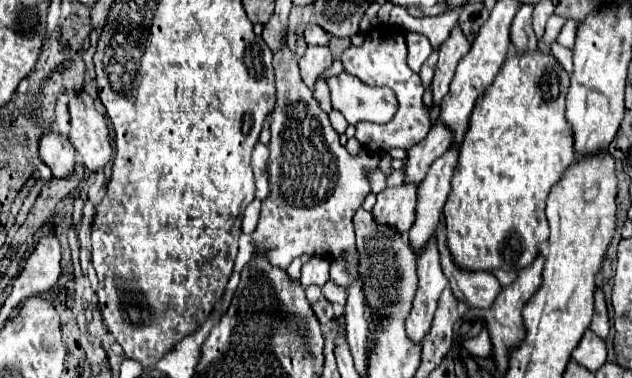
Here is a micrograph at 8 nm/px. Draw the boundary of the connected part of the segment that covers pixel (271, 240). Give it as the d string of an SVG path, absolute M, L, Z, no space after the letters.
M288 45L274 53L274 73L276 107L272 111L272 139L268 145L270 195L262 201L254 245L264 249L268 261L282 269L300 255L350 259L356 253L352 217L372 191L368 173L378 169L380 155L368 153L368 149L360 149L358 155L348 153L312 89L304 85Z

